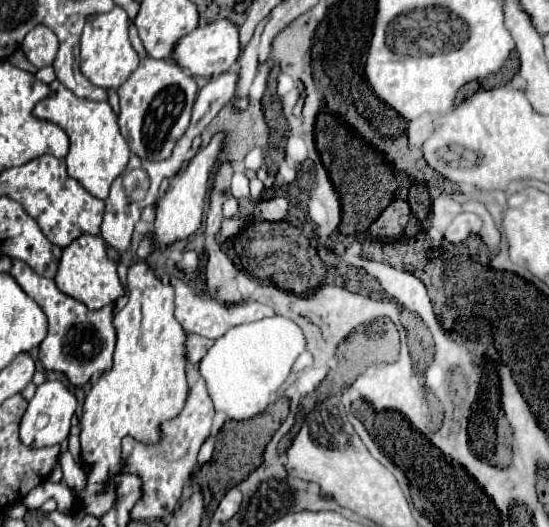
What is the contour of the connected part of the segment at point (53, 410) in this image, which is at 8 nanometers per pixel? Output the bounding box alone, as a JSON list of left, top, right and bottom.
[21,381,77,447]

